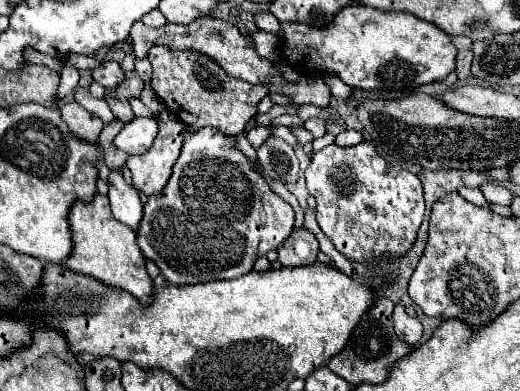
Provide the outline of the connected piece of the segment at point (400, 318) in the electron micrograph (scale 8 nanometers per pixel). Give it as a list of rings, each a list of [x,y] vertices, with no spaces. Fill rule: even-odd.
[[[396,305],[394,307],[394,329],[396,329],[396,335],[406,341],[408,345],[414,345],[418,343],[418,339],[422,337],[422,323],[416,319],[416,317],[408,317],[404,307],[402,305]]]

